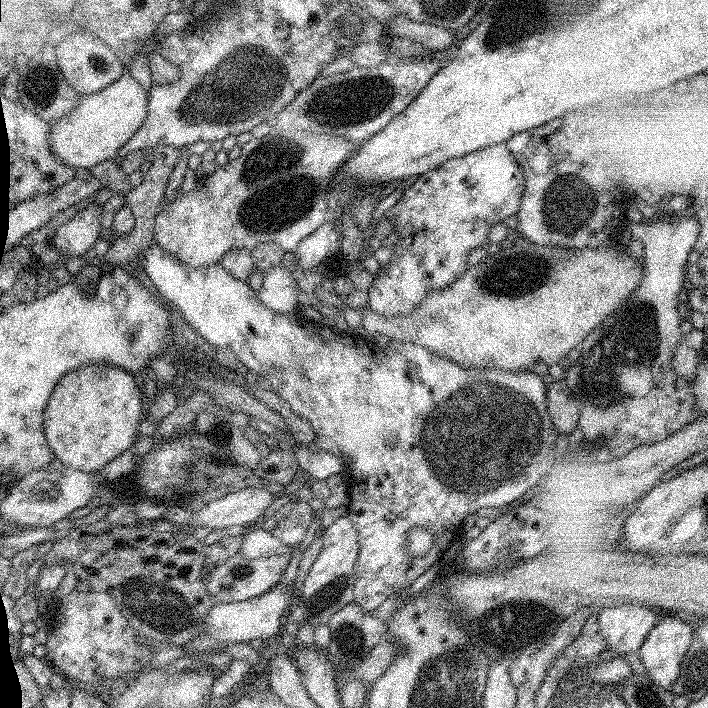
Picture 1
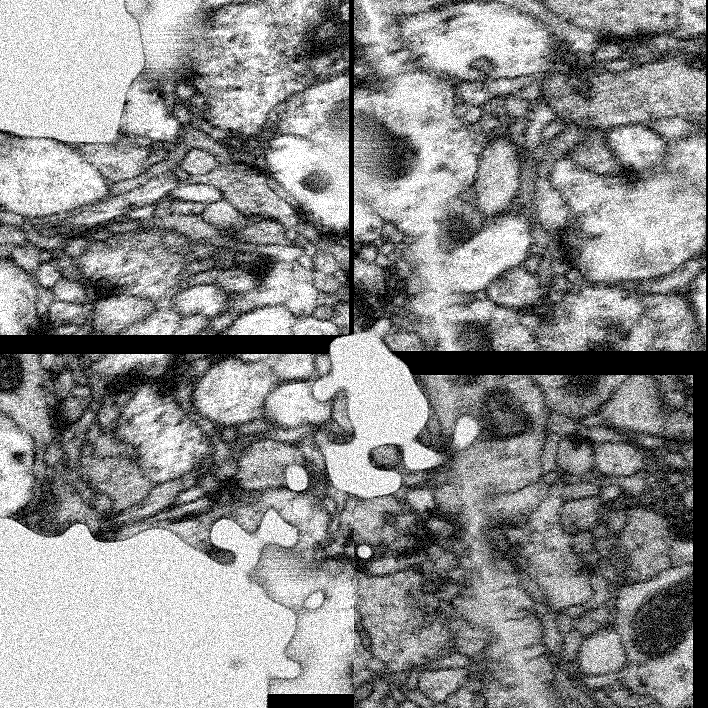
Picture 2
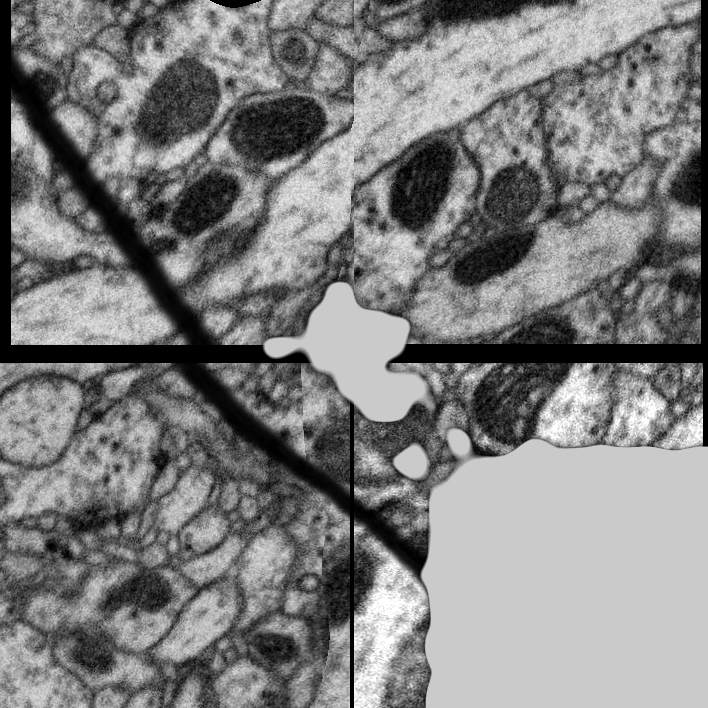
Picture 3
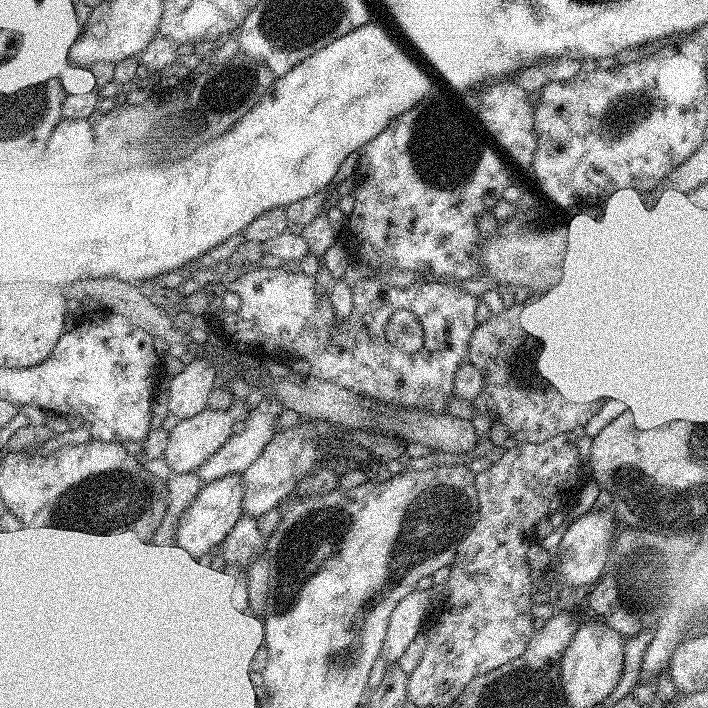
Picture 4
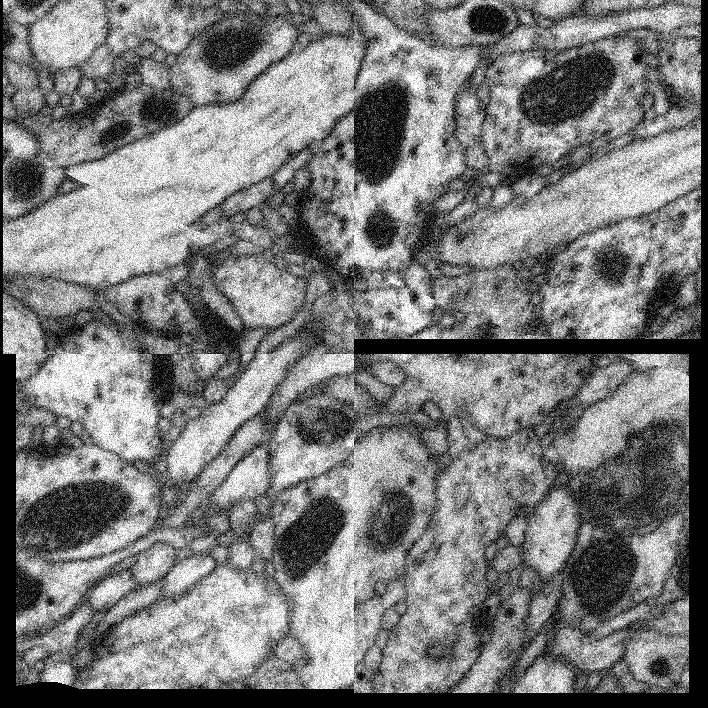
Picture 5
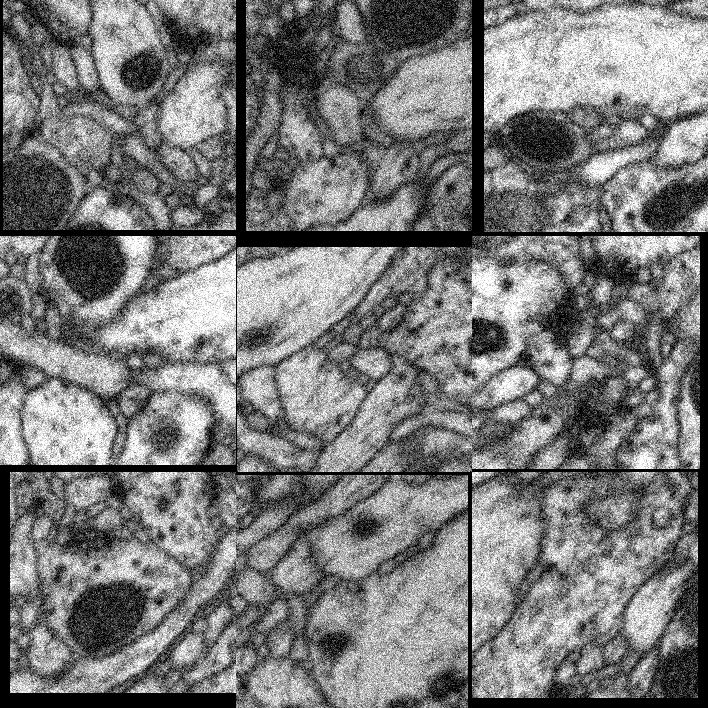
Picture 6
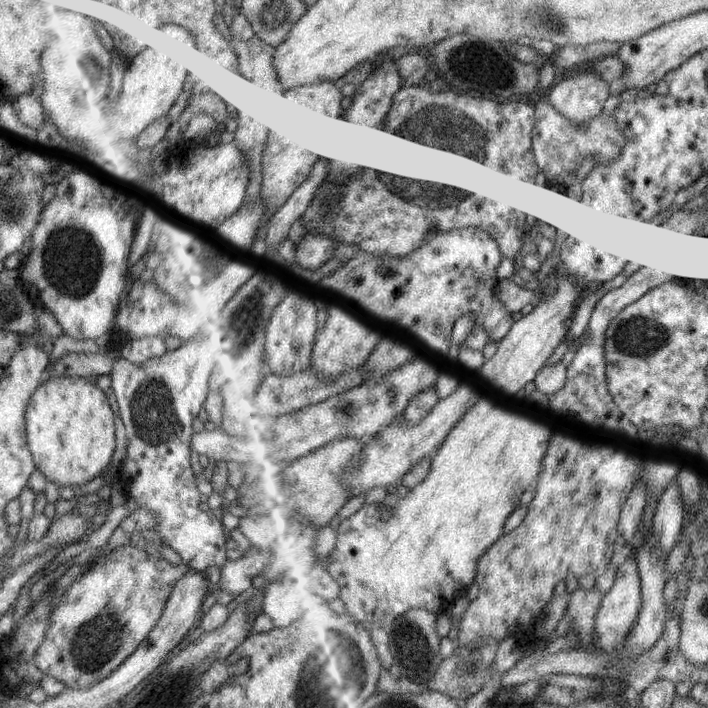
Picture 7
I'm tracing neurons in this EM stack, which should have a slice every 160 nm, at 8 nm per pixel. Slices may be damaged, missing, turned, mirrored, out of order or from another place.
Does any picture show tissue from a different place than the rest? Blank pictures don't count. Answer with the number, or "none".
2

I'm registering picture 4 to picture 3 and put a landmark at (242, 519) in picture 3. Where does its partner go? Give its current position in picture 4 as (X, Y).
(236, 428)

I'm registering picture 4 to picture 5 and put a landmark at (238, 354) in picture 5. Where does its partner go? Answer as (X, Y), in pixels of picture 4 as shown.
(240, 368)

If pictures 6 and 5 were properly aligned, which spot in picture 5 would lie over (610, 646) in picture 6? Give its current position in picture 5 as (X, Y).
(526, 542)

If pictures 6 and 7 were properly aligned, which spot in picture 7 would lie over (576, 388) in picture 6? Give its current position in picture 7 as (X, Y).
(516, 348)

